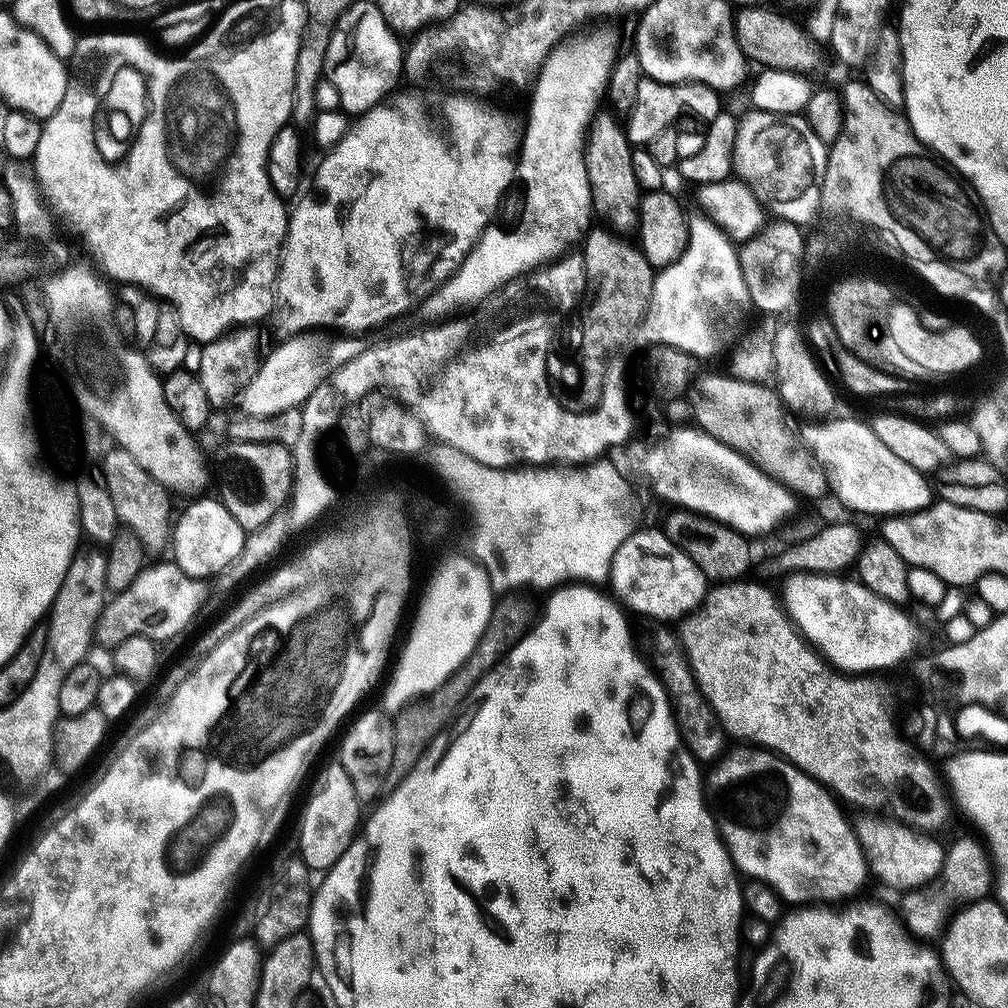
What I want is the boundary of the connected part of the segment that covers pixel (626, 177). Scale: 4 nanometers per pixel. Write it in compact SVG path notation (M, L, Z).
M600 110L592 118L588 138L584 145L586 171L589 174L592 211L601 216L603 223L616 234L626 234L640 223L640 197L642 189L634 178L632 161L633 145L628 142L628 133L611 111Z

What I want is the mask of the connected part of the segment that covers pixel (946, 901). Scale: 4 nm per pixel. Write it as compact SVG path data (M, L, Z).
M979 843L977 844L964 844L961 848L954 849L952 857L950 857L950 852L947 858L941 859L940 875L937 879L924 885L922 890L908 890L901 895L904 897L900 900L898 912L903 919L904 927L913 936L932 938L928 936L934 935L936 931L939 933L953 915L952 903L956 903L956 906L967 906L985 899L986 892L980 888L993 887L994 872L990 867L990 860L985 849Z

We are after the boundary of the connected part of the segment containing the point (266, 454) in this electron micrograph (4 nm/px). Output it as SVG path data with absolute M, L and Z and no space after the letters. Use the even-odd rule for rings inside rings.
M239 442L225 443L224 453L220 456L220 493L219 499L226 506L226 510L230 510L230 514L234 514L234 522L238 522L238 526L242 526L245 530L261 527L272 516L277 515L281 511L280 507L284 503L288 504L292 494L292 453L283 444L259 444L258 442L246 442L245 444Z

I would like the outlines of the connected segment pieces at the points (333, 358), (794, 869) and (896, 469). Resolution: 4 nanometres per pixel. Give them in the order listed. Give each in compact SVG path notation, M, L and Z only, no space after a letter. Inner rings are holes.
M316 330L289 335L289 340L282 341L269 356L267 353L239 393L238 404L244 407L241 409L251 416L273 416L282 410L300 408L330 373L338 371L360 353L361 341L351 335L344 334L341 340L324 340L321 344L319 335Z
M759 746L736 747L740 748L733 752L725 751L709 767L713 767L709 772L707 769L702 783L704 799L712 809L720 839L736 865L737 873L766 882L766 886L774 889L781 900L792 906L808 906L813 902L844 902L855 897L855 892L870 880L870 873L855 827L836 805L837 797L777 752L769 752L767 748Z
M836 419L817 423L820 424L817 428L806 429L802 432L802 440L816 460L824 465L831 491L836 491L837 498L846 507L856 512L874 512L887 518L923 512L933 503L934 488L928 485L929 477L902 462L894 450L888 449L878 439L878 434L874 434L871 423Z

